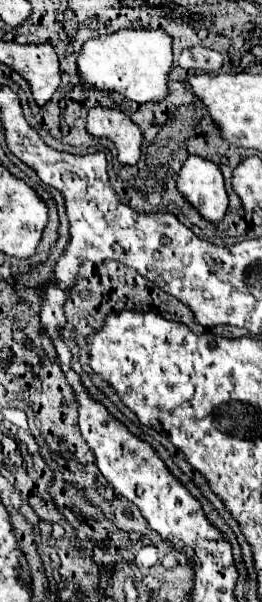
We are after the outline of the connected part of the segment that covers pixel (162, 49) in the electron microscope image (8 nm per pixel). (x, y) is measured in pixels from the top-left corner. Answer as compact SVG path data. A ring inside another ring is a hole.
M117 30L83 44L77 58L85 88L115 90L133 102L163 100L169 92L167 76L173 68L173 38L165 30Z

